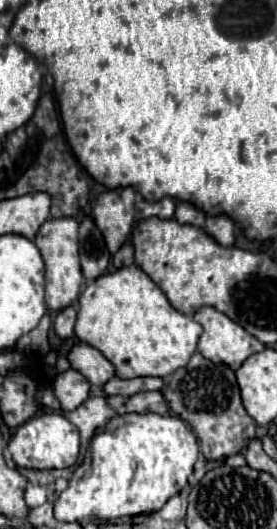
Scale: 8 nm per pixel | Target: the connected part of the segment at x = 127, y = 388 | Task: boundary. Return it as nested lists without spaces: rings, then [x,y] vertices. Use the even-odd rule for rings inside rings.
[[[114,376],[106,386],[104,386],[104,392],[108,396],[112,394],[122,394],[124,398],[136,394],[136,392],[144,392],[144,390],[160,390],[164,386],[164,380],[162,378],[130,378],[130,380],[124,380],[124,378],[118,378]]]

